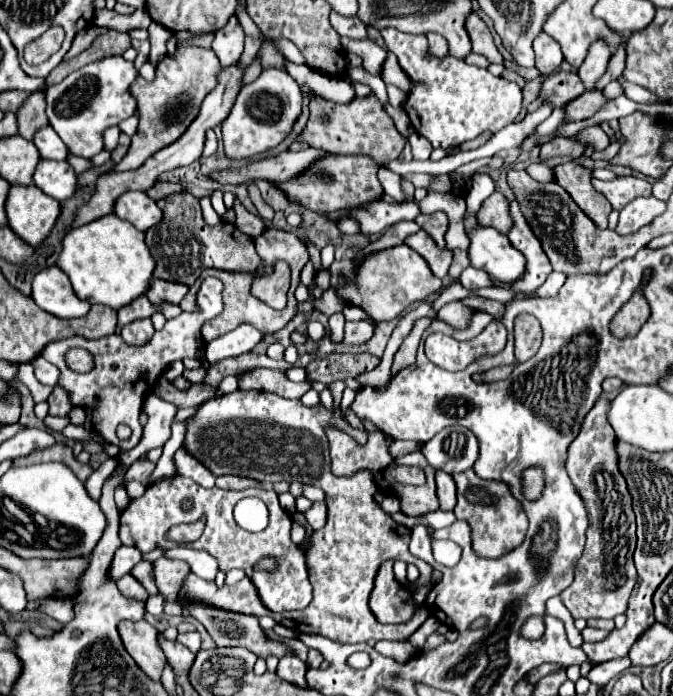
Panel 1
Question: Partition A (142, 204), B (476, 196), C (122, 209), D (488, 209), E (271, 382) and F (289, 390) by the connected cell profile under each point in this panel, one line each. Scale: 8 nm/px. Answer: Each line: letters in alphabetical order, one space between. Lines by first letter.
A C
B
D
E F

